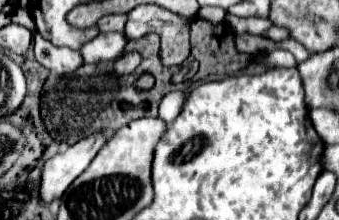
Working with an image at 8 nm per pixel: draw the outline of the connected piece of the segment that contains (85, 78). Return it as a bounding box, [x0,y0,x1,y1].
[41,33,171,145]

